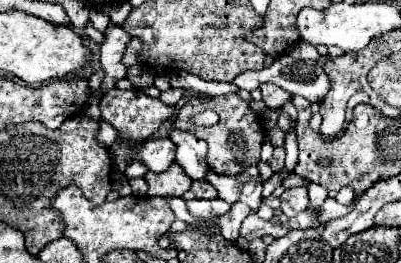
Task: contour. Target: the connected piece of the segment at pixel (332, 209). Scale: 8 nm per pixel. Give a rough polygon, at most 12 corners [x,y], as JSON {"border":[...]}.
{"border":[[327,197],[319,207],[319,221],[331,221],[350,213],[357,197],[347,207]]}

